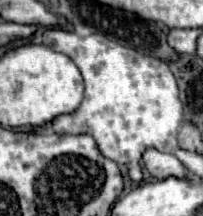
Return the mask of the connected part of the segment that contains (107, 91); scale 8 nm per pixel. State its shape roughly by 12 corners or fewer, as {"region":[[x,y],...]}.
{"region":[[46,30],[86,84],[58,134],[88,134],[142,180],[178,150],[176,78],[102,34]]}

